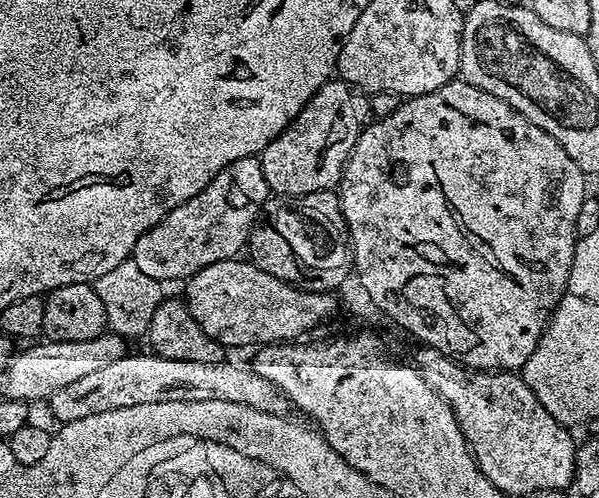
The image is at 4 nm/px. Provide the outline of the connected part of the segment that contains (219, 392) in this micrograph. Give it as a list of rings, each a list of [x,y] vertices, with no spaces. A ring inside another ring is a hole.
[[[127,354],[119,358],[119,362],[111,362],[111,366],[103,366],[103,370],[78,378],[76,382],[63,386],[63,390],[55,390],[55,394],[47,401],[47,407],[53,411],[54,418],[61,424],[70,424],[79,418],[99,414],[103,410],[115,410],[123,406],[147,406],[147,402],[239,402],[239,406],[251,406],[255,410],[263,410],[263,414],[276,416],[285,416],[290,411],[289,399],[251,366],[245,365],[244,368],[241,364],[229,364],[230,362],[219,364],[183,362],[175,358],[163,358],[156,354],[148,355]]]

